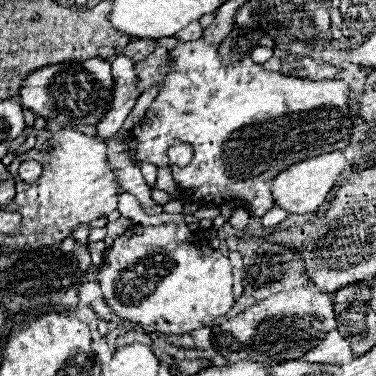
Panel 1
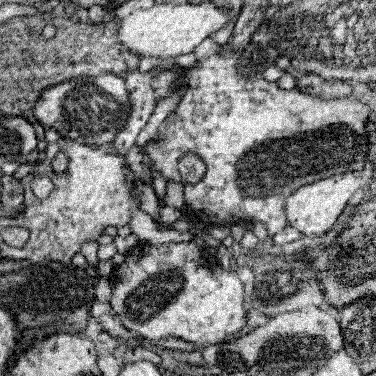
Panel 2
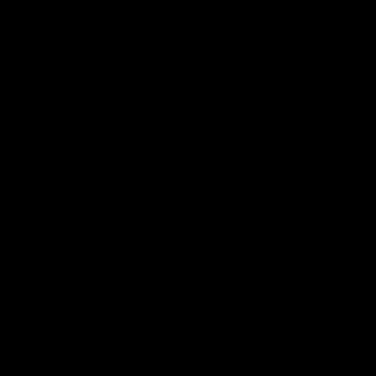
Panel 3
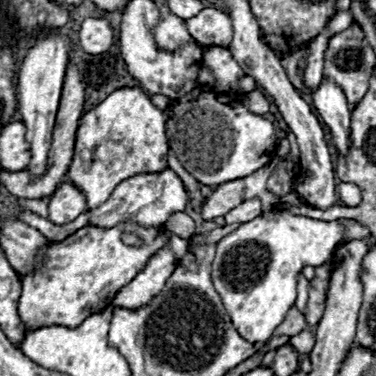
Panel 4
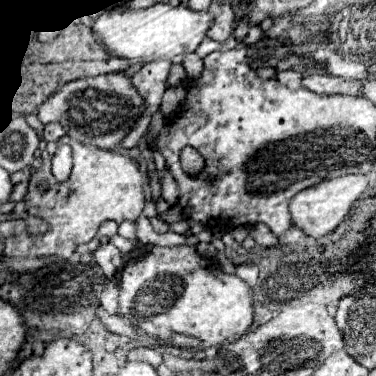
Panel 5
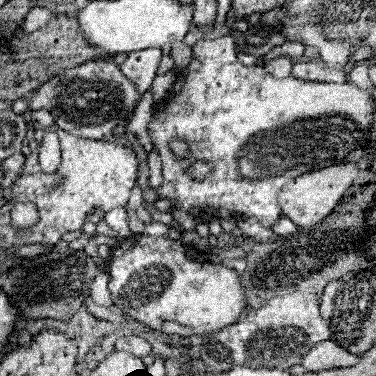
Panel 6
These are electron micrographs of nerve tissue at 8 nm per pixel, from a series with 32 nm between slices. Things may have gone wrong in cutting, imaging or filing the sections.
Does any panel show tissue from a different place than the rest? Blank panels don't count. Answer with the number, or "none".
4

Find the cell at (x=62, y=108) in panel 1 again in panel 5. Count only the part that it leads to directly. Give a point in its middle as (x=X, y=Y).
(x=100, y=111)

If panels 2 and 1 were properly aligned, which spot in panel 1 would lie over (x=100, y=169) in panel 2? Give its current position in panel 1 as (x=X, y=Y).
(x=89, y=153)

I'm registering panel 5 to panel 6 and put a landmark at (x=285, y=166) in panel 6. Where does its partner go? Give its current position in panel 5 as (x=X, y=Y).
(x=298, y=177)

